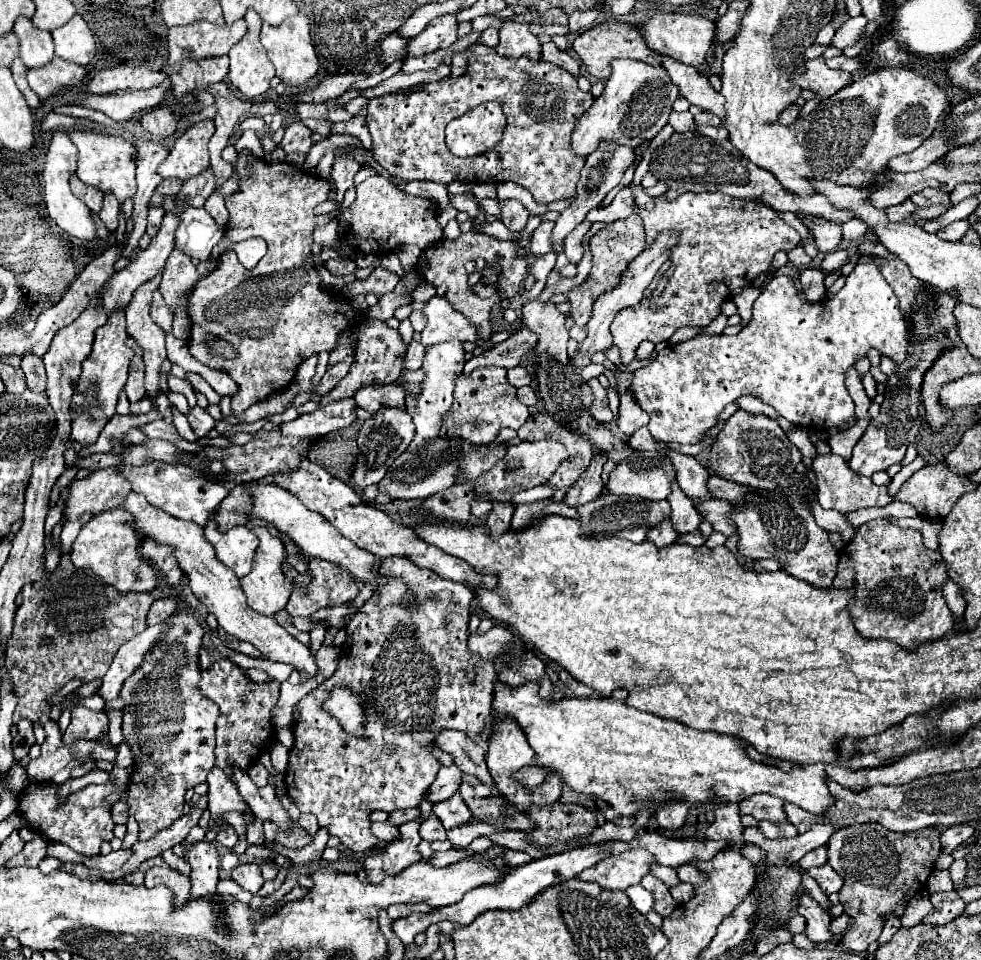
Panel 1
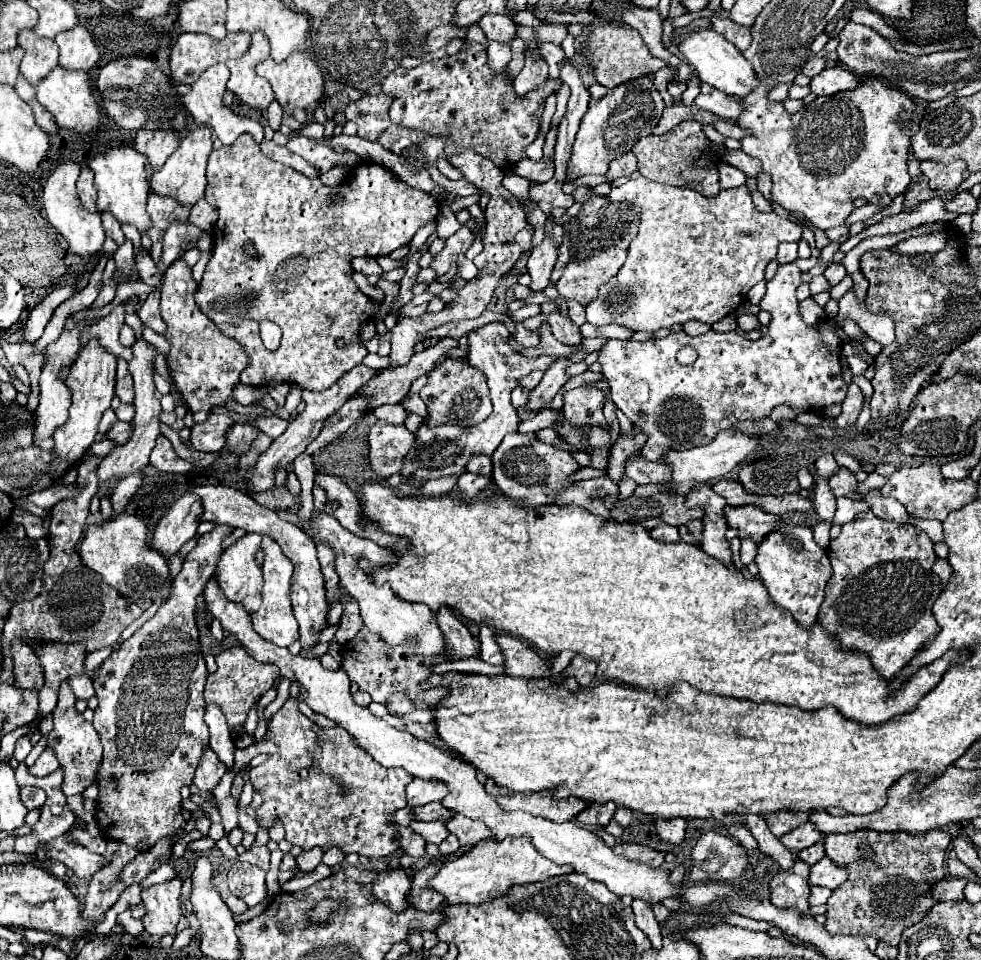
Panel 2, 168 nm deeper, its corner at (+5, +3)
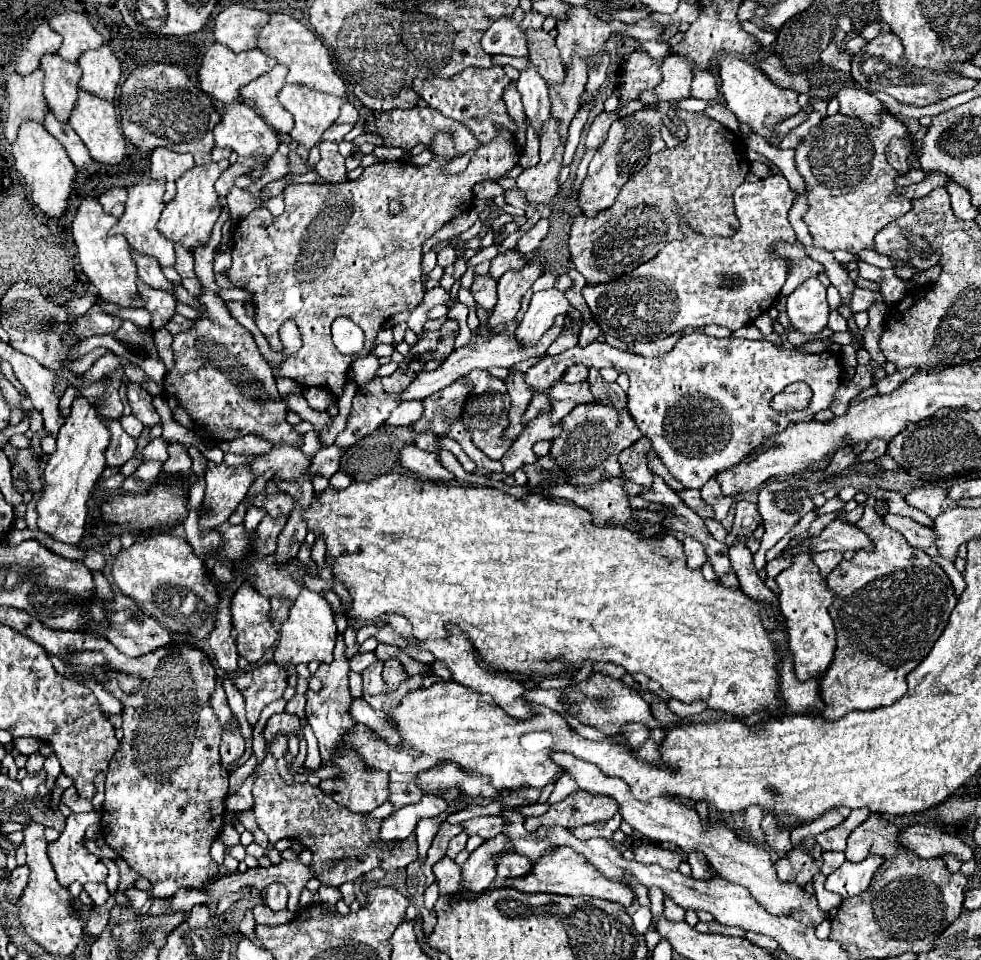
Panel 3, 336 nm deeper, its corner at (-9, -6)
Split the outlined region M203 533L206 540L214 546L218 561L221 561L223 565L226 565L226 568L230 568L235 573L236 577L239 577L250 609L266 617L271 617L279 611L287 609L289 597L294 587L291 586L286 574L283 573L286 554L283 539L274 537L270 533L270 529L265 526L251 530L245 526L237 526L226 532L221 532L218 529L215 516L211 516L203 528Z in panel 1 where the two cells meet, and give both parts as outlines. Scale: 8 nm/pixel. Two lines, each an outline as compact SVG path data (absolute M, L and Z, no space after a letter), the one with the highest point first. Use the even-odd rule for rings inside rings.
M211 516L207 525L203 528L206 540L209 541L216 551L216 558L226 568L230 568L236 577L243 579L252 571L255 555L260 545L256 534L245 526L233 527L226 532L221 532Z
M260 526L251 529L251 531L260 540L260 545L255 555L252 571L246 577L239 580L243 592L246 594L247 605L250 606L250 609L262 614L262 616L271 617L279 611L287 609L289 597L294 588L288 582L286 574L283 573L283 562L286 554L285 545L283 544L283 539L274 537L268 527Z

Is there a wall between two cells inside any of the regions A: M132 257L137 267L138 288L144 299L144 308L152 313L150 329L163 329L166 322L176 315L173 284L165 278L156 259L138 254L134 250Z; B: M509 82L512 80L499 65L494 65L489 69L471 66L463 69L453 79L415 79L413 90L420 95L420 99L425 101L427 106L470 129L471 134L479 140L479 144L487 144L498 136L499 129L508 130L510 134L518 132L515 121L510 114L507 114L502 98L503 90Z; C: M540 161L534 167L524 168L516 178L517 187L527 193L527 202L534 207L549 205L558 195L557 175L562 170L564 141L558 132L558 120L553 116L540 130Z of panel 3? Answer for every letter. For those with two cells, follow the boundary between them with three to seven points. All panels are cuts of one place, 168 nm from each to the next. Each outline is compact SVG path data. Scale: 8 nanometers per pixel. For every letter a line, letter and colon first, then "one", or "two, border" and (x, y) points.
A: two, border (138, 280), (142, 280), (153, 289), (164, 290), (172, 294)
B: one
C: one

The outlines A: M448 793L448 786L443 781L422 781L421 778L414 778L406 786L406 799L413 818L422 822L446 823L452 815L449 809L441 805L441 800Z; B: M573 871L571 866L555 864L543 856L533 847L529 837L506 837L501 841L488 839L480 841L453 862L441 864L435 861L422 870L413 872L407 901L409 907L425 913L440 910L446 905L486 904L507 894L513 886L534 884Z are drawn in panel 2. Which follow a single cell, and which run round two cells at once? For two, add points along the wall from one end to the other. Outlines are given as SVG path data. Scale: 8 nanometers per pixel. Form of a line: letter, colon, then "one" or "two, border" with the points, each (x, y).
A: two, border (440, 802), (432, 801), (427, 804), (411, 807)
B: two, border (441, 864), (427, 881), (427, 885), (443, 897), (444, 905)

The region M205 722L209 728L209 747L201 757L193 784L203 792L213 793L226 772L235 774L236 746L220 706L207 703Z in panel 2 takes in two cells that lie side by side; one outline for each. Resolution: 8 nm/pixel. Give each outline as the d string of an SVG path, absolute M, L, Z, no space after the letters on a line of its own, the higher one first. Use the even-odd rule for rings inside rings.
M207 703L204 719L210 733L209 747L224 764L226 772L235 774L236 746L226 722L226 716L221 712L220 706Z
M207 747L204 756L201 757L192 783L203 792L213 793L213 789L220 784L224 774L226 774L224 764L220 762L217 754L210 747Z

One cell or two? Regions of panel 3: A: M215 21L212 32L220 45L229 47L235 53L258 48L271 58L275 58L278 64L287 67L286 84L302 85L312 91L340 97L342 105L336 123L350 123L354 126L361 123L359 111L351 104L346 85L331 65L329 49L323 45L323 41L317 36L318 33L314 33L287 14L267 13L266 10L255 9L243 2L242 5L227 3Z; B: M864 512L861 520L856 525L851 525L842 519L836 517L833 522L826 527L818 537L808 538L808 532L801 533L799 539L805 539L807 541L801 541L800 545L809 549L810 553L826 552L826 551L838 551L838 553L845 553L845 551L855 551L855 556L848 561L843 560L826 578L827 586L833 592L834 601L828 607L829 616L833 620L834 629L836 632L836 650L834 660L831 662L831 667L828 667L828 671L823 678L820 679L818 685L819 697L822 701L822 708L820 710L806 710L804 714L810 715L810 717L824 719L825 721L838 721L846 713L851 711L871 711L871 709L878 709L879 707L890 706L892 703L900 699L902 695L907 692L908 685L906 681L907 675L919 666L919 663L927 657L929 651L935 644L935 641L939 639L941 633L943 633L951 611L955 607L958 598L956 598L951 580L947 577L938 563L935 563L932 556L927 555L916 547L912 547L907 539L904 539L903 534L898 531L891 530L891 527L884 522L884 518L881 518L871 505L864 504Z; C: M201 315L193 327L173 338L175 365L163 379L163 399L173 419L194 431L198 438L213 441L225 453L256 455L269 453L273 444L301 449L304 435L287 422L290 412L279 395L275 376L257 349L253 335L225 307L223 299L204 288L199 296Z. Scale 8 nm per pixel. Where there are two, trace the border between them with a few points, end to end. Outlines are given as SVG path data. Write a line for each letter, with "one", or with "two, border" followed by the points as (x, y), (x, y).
A: two, border (270, 13), (269, 18), (258, 31), (256, 39), (258, 47)
B: two, border (855, 525), (871, 539), (873, 546), (872, 550), (861, 549), (856, 552)
C: two, border (218, 444), (220, 441), (231, 440), (249, 433), (259, 434), (272, 444)

